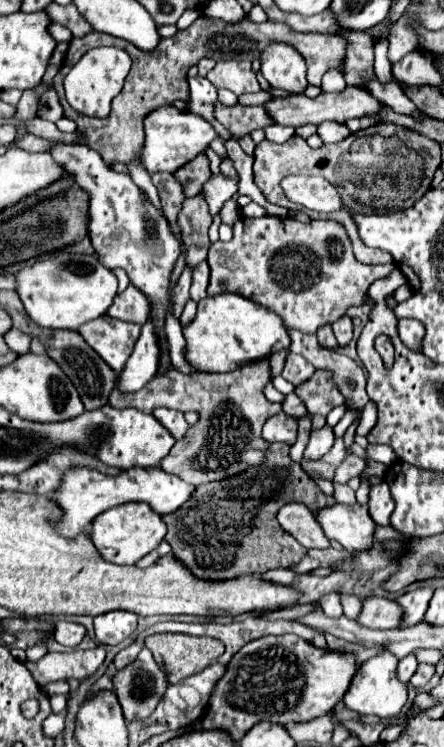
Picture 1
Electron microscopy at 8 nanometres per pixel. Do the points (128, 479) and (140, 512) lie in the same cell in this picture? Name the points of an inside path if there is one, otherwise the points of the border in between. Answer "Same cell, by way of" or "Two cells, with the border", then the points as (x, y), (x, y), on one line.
Two cells, with the border (88, 530), (91, 522), (101, 512), (126, 504), (127, 502), (146, 502), (157, 514), (163, 517)

